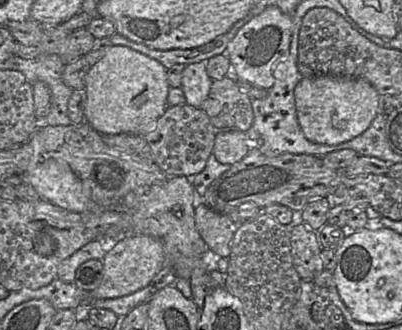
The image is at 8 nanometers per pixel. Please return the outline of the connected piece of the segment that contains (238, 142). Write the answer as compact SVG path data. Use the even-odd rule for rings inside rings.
M217 131L212 154L219 163L236 164L249 153L249 150L245 132Z

